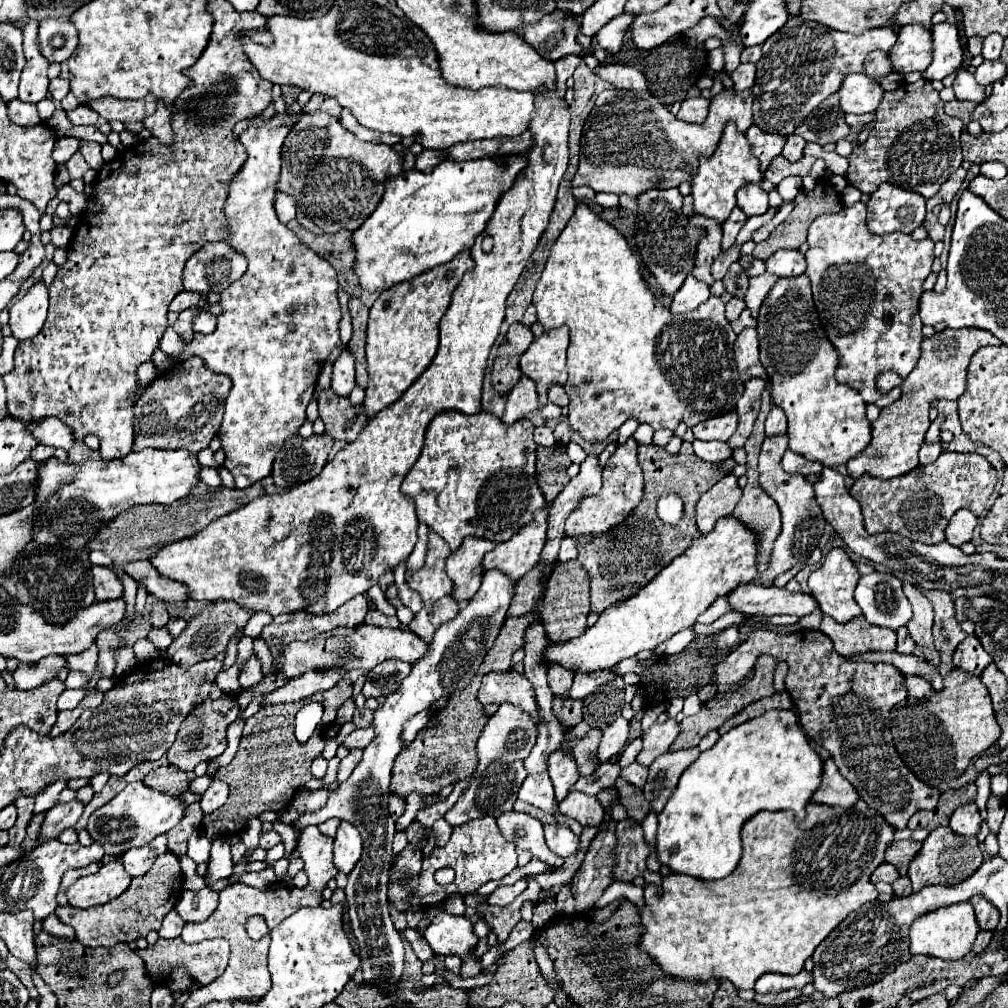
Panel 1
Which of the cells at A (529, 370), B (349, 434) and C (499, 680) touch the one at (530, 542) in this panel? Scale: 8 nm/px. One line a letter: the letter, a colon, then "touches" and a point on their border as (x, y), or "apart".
A: apart
B: apart
C: apart

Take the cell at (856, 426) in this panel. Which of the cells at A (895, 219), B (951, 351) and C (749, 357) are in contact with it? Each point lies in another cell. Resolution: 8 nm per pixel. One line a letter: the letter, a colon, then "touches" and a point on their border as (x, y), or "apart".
A: apart
B: touches (865, 445)
C: touches (758, 353)

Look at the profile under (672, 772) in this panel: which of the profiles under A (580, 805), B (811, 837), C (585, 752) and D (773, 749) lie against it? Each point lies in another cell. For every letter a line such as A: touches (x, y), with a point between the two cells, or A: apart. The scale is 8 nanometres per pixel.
A: apart
B: apart
C: apart
D: touches (677, 782)

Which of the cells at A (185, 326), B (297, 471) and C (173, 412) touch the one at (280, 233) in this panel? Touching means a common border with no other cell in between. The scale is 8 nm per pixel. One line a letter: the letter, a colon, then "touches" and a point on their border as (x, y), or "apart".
A: touches (182, 339)
B: touches (278, 450)
C: touches (217, 372)

